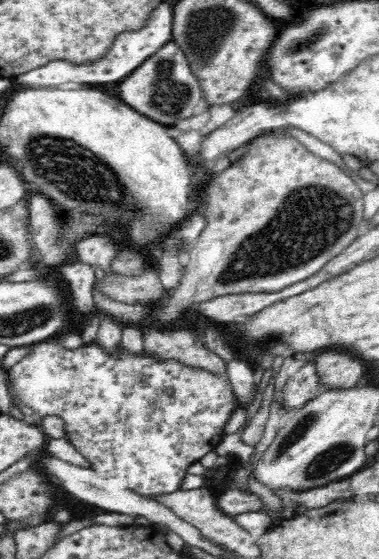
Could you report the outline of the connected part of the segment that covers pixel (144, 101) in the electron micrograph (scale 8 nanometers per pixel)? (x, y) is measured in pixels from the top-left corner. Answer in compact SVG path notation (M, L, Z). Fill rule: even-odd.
M173 41L166 43L118 85L118 97L134 111L166 126L187 120L204 106L200 85L192 74L188 59Z

